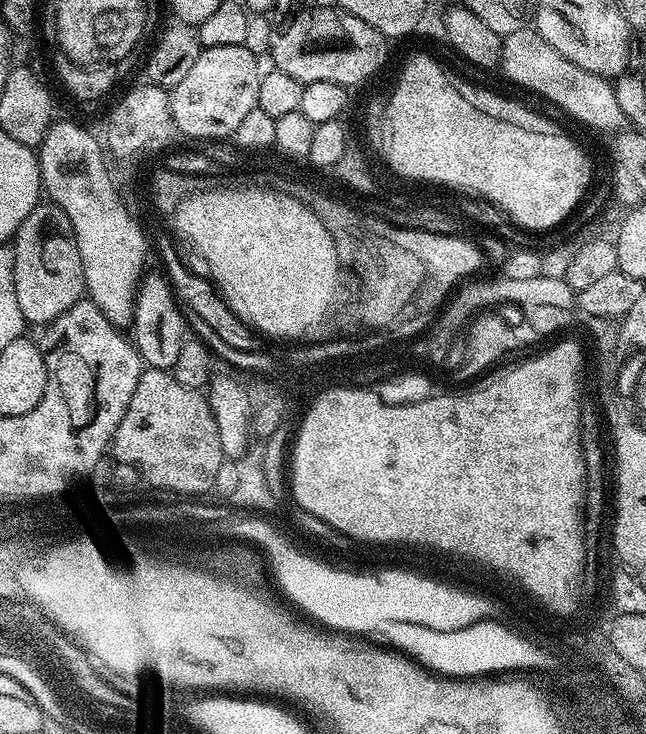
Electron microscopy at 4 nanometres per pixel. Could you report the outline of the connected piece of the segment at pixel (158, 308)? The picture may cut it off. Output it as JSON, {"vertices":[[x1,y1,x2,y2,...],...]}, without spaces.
{"vertices":[[145,275,138,284,136,302,132,309,130,339,140,352,141,361,147,367,171,370,174,362,178,362,178,350,182,350,186,339,185,313,178,303,178,297,171,283,163,275,160,276]]}

